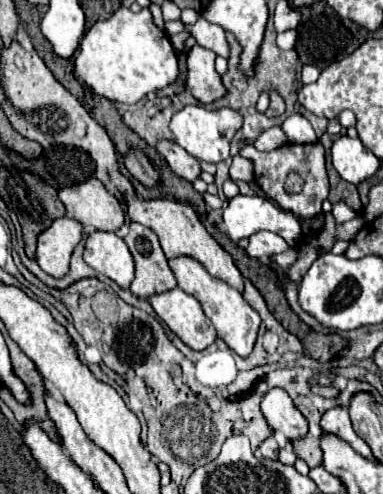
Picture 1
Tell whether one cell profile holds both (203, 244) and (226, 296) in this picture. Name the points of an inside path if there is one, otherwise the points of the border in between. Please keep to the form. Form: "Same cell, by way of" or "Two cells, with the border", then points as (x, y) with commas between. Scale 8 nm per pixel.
Two cells, with the border (167, 258), (189, 255), (200, 261), (210, 272), (210, 275), (219, 277), (222, 281), (232, 285), (233, 288), (243, 292)

